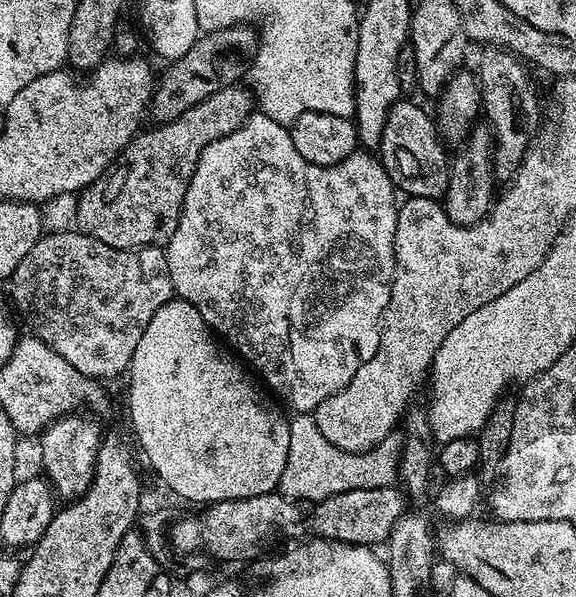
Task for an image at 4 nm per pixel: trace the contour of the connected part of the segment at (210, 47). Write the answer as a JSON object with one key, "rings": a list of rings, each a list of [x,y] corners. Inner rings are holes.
{"rings":[[[251,25],[238,27],[226,27],[220,31],[209,31],[200,34],[198,41],[181,57],[170,60],[167,67],[158,76],[155,93],[149,104],[150,110],[155,110],[156,124],[168,123],[185,109],[193,109],[201,101],[213,97],[226,87],[234,87],[246,76],[251,60],[255,57],[255,51],[259,47],[259,36],[256,28]]]}

